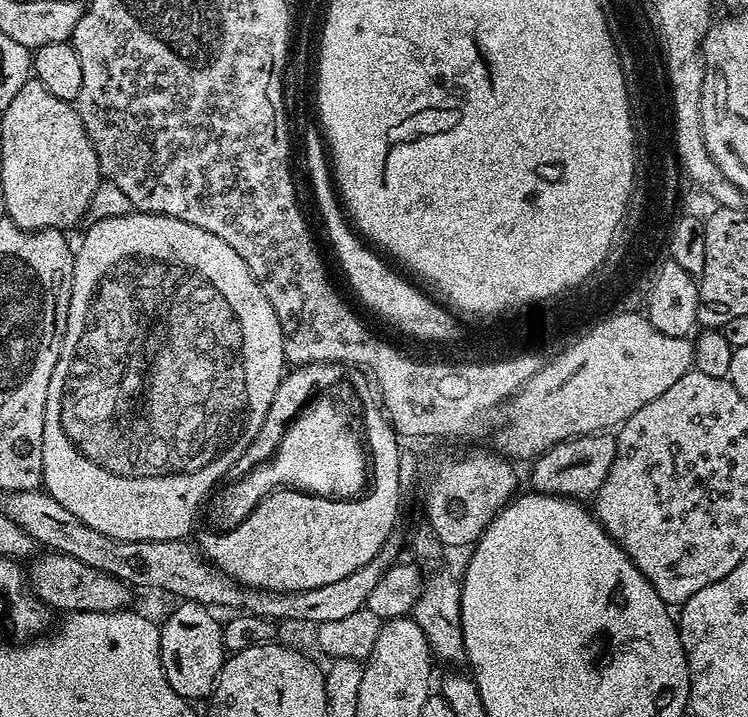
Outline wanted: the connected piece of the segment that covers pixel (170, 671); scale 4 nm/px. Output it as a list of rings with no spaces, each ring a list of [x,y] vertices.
[[[186,600],[177,605],[160,624],[162,670],[166,670],[166,682],[174,686],[183,700],[207,701],[216,691],[216,680],[224,668],[224,630],[221,621],[216,621],[217,613],[209,605],[196,600]]]

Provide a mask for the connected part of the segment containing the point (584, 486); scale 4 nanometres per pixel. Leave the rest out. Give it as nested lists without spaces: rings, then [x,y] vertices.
[[[611,435],[575,436],[572,440],[558,442],[552,448],[535,457],[532,468],[531,491],[545,492],[548,496],[569,498],[595,497],[596,492],[610,474],[610,466],[616,457],[616,441]]]

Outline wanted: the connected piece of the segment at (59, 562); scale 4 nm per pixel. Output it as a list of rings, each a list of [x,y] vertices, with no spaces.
[[[51,550],[43,553],[41,560],[33,559],[30,568],[30,587],[43,604],[49,609],[61,608],[61,613],[70,612],[123,612],[134,595],[129,585],[118,578],[106,574],[102,570],[94,570],[94,566],[86,566],[86,562],[78,562],[78,558],[70,558],[61,552]]]

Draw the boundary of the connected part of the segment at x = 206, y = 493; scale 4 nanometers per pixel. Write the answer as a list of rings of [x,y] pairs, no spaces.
[[[139,210],[87,226],[88,233],[74,252],[76,265],[66,292],[68,317],[62,320],[60,357],[50,378],[50,390],[46,390],[43,487],[49,496],[62,502],[74,518],[82,518],[86,526],[94,526],[94,530],[115,540],[182,540],[191,537],[196,511],[205,507],[214,489],[228,476],[227,472],[243,461],[244,452],[250,442],[254,442],[258,430],[262,430],[262,422],[266,422],[270,402],[274,402],[274,394],[286,374],[282,326],[278,314],[274,314],[274,306],[270,306],[254,274],[250,274],[250,266],[246,266],[242,257],[227,242],[222,242],[218,234],[210,234],[210,230],[190,226],[190,222],[178,218]]]

